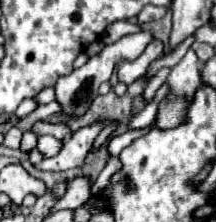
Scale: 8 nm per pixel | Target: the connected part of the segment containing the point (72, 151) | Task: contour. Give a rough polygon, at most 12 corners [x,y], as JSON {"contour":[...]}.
{"contour":[[101,122],[75,132],[57,156],[35,168],[55,172],[83,166]]}

